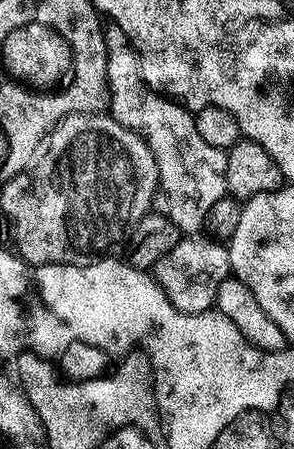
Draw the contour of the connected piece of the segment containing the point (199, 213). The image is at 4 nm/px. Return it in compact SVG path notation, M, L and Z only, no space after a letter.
M112 25L106 26L105 44L109 50L107 53L107 81L109 82L107 111L115 121L119 121L119 125L142 135L155 157L159 188L155 196L156 210L166 215L183 233L200 232L206 226L211 213L211 205L215 205L215 201L219 201L227 194L225 189L226 152L215 149L215 145L207 145L207 141L203 141L203 137L199 137L199 133L195 130L194 112L188 111L180 103L159 94L159 92L152 91L145 84L137 64L137 53L129 46L129 39L121 29Z

